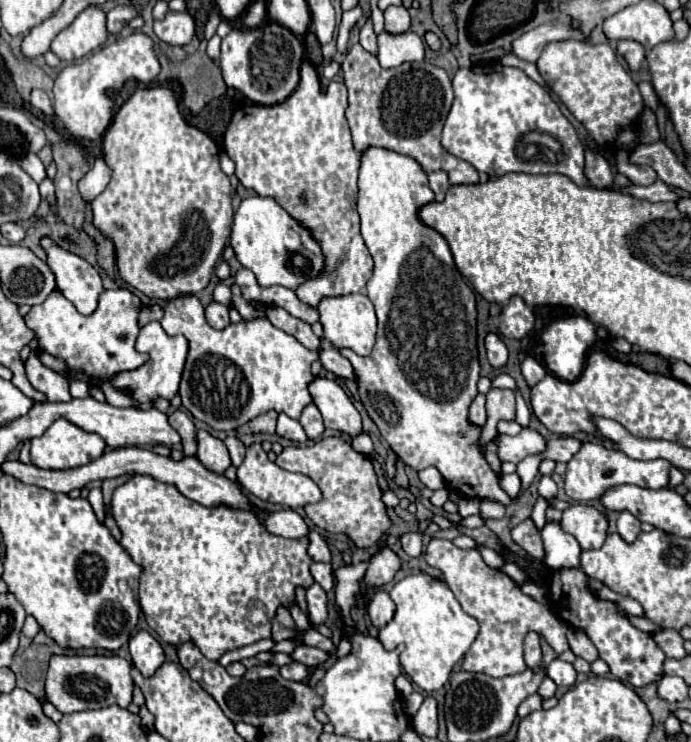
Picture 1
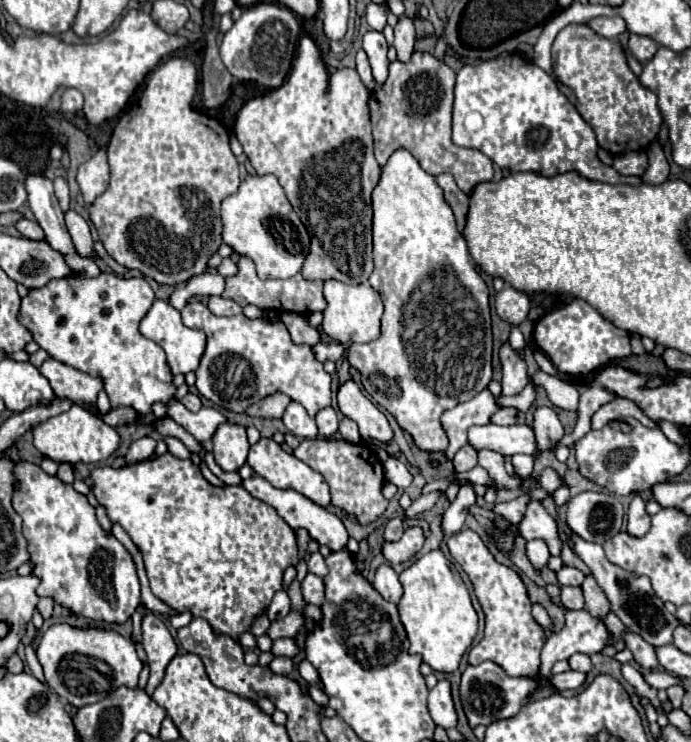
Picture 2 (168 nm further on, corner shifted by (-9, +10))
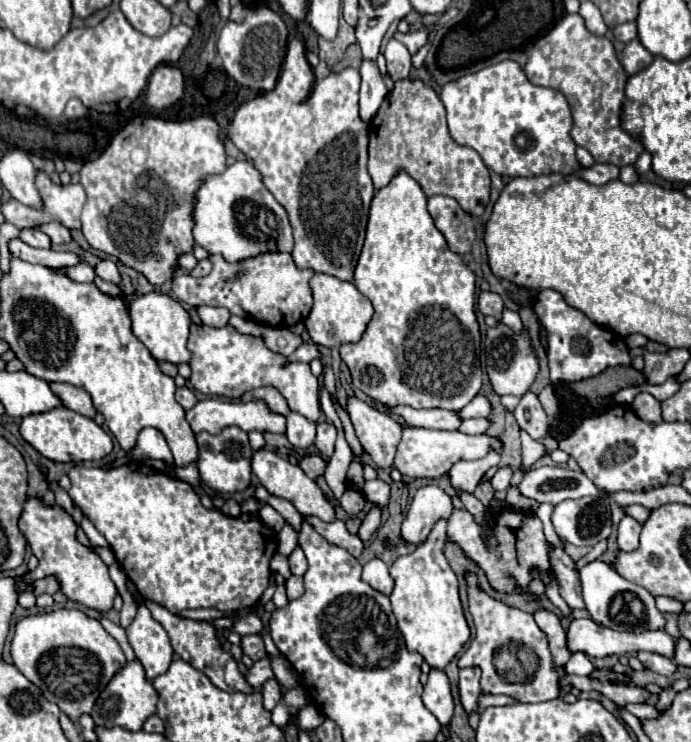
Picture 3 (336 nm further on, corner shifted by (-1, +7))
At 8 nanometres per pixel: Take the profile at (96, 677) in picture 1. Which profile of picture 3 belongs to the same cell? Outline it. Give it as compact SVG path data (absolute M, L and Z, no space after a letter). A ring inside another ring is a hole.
M55 609L19 621L11 641L11 657L15 667L43 691L45 699L53 701L75 725L83 713L91 713L97 695L127 663L119 643L101 623L77 609Z

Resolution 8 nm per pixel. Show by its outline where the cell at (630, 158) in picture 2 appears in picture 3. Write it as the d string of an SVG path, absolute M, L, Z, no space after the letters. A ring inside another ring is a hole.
M595 163L591 169L581 169L577 173L577 177L593 183L593 185L605 185L613 179L619 179L619 167L613 165L603 165L603 163Z

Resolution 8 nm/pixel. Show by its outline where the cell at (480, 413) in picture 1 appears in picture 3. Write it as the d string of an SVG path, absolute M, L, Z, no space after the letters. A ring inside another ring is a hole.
M407 405L395 407L391 413L403 417L411 427L423 429L457 429L461 425L461 417L457 411L445 409L413 409Z

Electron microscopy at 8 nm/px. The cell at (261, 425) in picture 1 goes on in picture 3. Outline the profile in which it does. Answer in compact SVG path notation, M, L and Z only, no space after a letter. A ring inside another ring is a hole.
M259 387L259 389L253 389L249 393L245 393L242 396L242 401L263 401L269 411L277 411L279 415L287 415L289 413L289 407L287 407L287 401L283 399L283 395L275 389L275 387Z

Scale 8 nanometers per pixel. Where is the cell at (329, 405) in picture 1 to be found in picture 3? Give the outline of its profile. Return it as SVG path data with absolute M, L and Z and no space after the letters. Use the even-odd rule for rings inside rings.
M347 397L345 411L351 417L355 435L361 441L365 453L373 459L377 467L389 469L393 465L395 449L401 441L403 427L389 415L369 407L357 397Z

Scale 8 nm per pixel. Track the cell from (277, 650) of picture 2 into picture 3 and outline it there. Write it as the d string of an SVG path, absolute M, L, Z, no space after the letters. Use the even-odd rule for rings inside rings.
M247 635L247 637L243 637L241 647L243 647L243 653L245 653L245 655L249 655L253 661L263 659L263 657L267 655L261 635Z

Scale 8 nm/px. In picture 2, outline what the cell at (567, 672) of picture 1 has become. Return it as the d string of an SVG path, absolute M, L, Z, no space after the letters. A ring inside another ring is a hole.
M573 654L569 658L571 670L579 670L579 672L589 672L591 670L591 660L587 654Z

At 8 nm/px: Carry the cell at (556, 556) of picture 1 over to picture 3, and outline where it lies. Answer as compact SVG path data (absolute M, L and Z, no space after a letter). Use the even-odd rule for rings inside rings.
M595 559L587 563L581 571L581 587L583 587L583 599L585 607L591 613L591 619L603 627L615 629L615 631L665 631L665 617L657 611L653 595L643 589L641 585L635 585L627 579L623 579L613 567L607 563Z

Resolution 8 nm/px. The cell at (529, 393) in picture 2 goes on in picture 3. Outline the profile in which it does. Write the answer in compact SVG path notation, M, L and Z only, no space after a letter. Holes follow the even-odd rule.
M477 395L469 405L465 405L461 411L459 411L461 419L469 419L469 417L489 417L491 415L491 403L487 397L483 395Z

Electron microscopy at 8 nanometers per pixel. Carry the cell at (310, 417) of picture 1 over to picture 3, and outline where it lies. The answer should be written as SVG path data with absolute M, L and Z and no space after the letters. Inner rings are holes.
M317 423L317 437L315 437L315 447L323 457L333 455L333 443L337 437L337 429L333 423Z

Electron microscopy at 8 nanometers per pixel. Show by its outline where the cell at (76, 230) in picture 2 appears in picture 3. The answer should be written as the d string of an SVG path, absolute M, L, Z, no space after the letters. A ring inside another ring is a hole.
M99 261L95 265L95 273L105 279L105 281L111 281L111 283L119 283L119 271L115 267L113 261Z

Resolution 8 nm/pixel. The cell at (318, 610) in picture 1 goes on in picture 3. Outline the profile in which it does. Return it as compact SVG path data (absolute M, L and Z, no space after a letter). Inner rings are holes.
M291 575L291 577L285 581L285 587L287 587L287 597L289 597L289 601L299 599L299 597L305 593L303 577L297 577L297 575Z

